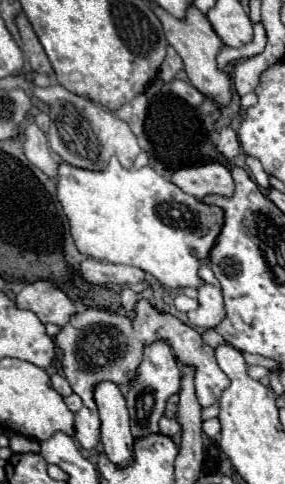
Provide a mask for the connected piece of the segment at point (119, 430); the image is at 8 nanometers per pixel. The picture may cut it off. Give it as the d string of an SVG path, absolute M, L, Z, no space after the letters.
M98 382L94 386L94 400L102 422L104 454L118 466L130 464L134 436L130 434L128 408L120 388L114 382Z

